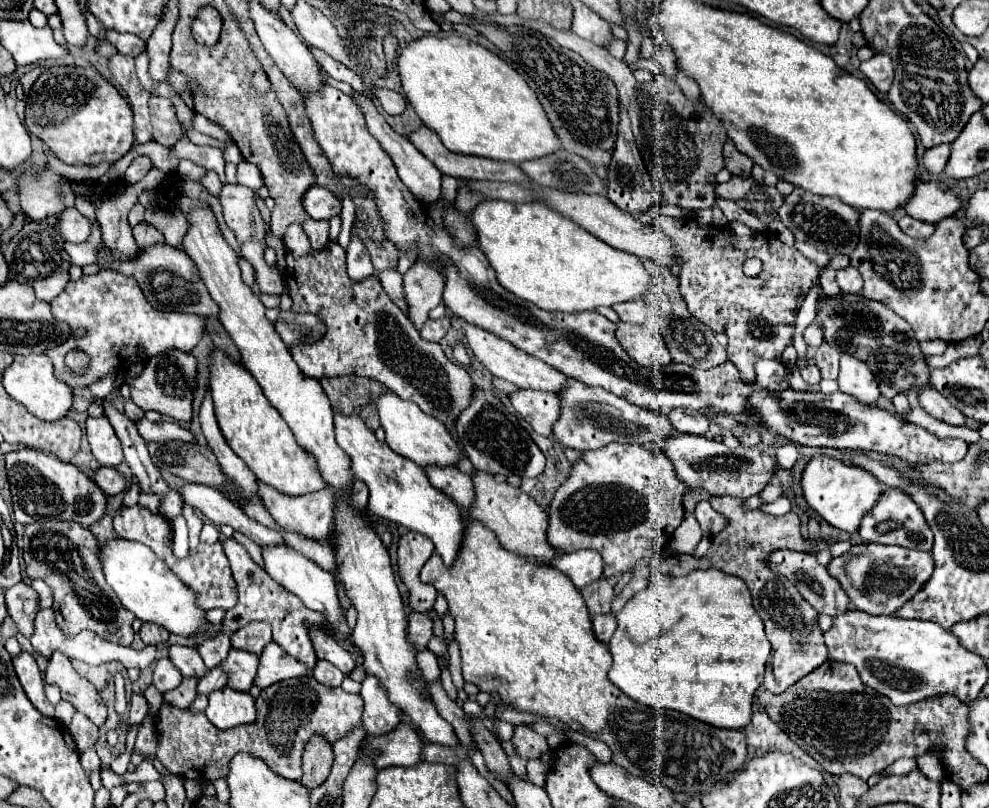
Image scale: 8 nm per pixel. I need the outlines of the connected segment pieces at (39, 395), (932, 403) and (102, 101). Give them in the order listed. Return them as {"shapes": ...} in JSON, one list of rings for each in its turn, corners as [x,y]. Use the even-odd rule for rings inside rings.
{"shapes":[[[[45,354],[15,356],[13,364],[3,372],[3,386],[13,400],[23,404],[27,412],[41,420],[63,418],[73,404],[73,390],[53,376],[53,364]]],[[[923,388],[919,392],[917,400],[929,416],[933,416],[941,422],[953,424],[953,426],[963,426],[965,424],[965,416],[961,412],[957,412],[957,408],[953,408],[949,404],[949,400],[945,400],[945,396],[941,396],[939,392],[933,392],[933,388]]],[[[53,66],[41,74],[27,96],[25,126],[31,134],[41,138],[49,150],[65,164],[99,166],[103,162],[115,164],[123,158],[133,138],[133,112],[115,86],[111,86],[95,68]],[[61,86],[67,86],[65,92]]]]}

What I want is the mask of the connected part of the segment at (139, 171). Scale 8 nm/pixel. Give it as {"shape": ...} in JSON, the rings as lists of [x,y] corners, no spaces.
{"shape":[[[137,156],[137,158],[129,164],[129,168],[127,168],[125,182],[127,182],[127,184],[139,182],[151,168],[153,168],[153,164],[151,164],[151,160],[149,160],[147,156]]]}

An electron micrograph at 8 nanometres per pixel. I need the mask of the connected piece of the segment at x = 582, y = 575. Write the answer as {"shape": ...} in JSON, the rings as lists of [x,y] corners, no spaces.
{"shape":[[[589,548],[575,550],[571,554],[559,554],[549,562],[541,562],[541,560],[533,558],[533,562],[557,568],[565,576],[569,576],[571,582],[575,584],[575,588],[579,588],[579,590],[583,590],[585,586],[589,586],[591,582],[595,582],[603,574],[601,554],[595,550],[589,550]]]}

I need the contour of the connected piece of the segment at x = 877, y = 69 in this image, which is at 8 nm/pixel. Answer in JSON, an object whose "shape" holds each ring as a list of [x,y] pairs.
{"shape":[[[875,54],[871,60],[861,62],[859,70],[879,92],[885,92],[885,94],[889,92],[889,88],[893,84],[893,64],[891,64],[889,56]]]}

